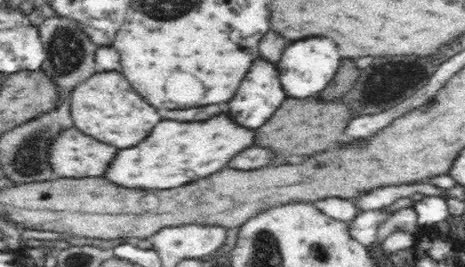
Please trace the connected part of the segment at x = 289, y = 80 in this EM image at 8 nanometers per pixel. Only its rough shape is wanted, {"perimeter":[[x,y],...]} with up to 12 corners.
{"perimeter":[[332,39],[294,41],[278,67],[288,97],[310,97],[334,79]]}

